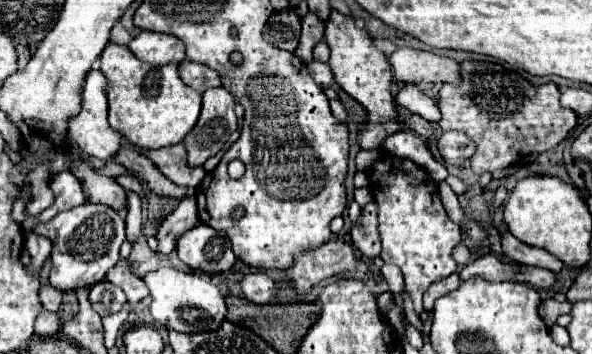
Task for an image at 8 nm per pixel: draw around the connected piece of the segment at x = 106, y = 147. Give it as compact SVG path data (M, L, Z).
M90 70L84 78L82 84L82 110L80 114L72 116L68 120L68 136L74 144L78 144L78 148L88 154L88 156L96 156L102 160L112 158L118 148L122 146L122 136L110 128L108 124L108 96L106 96L106 76L100 70Z

